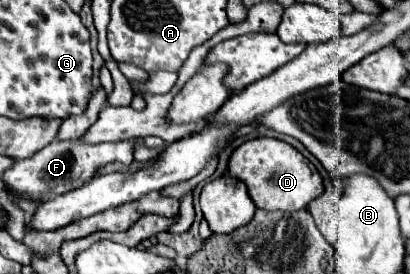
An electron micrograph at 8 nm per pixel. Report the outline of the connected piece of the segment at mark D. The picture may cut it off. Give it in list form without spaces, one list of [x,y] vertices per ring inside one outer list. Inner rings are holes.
[[[256,137],[236,147],[230,155],[228,175],[244,181],[254,205],[266,211],[300,211],[324,191],[316,167],[296,147],[274,137]]]

